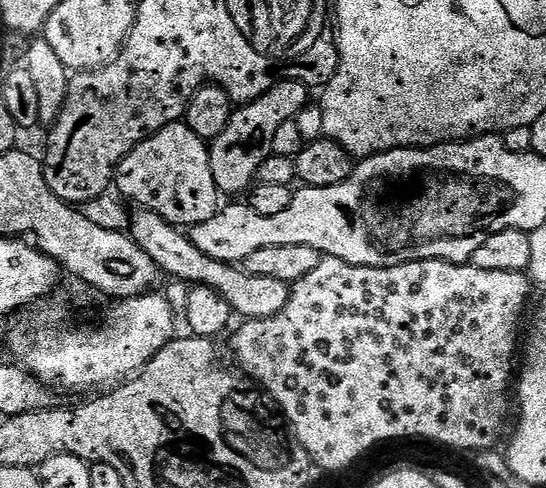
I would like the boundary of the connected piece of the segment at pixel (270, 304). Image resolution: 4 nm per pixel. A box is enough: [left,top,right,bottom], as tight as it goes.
[130,208,290,320]

